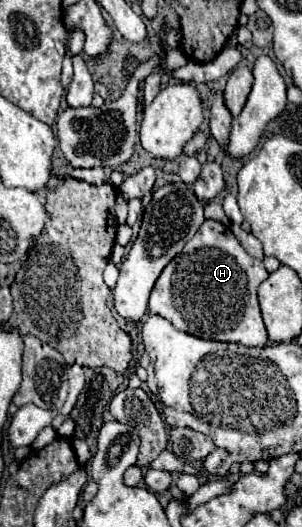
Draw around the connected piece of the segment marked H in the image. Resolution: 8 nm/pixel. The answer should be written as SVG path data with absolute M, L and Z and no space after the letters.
M205 221L159 275L149 297L149 309L183 333L263 349L267 331L257 303L257 287L267 277L263 261L251 257L229 227L219 221Z

